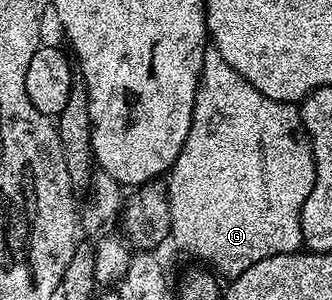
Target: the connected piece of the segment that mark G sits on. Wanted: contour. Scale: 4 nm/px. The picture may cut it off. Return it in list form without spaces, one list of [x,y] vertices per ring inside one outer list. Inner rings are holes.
[[[214,47],[205,49],[200,82],[194,99],[194,115],[190,119],[190,135],[186,135],[186,143],[182,143],[182,151],[178,151],[178,159],[173,163],[166,177],[168,202],[170,203],[170,227],[172,228],[171,240],[173,242],[176,240],[178,248],[185,249],[186,252],[193,253],[194,256],[201,257],[204,261],[209,261],[209,263],[204,263],[211,266],[217,274],[225,273],[225,278],[228,279],[236,277],[242,271],[246,271],[246,267],[254,267],[254,263],[262,263],[262,259],[270,259],[270,255],[294,253],[304,245],[300,216],[315,182],[316,160],[312,154],[312,145],[308,142],[308,133],[304,130],[304,124],[300,118],[299,108],[295,104],[275,101],[262,95],[262,91],[258,91],[254,83],[242,79],[242,75],[238,75],[238,71],[234,71],[234,67],[230,67],[226,59],[222,59],[218,50]]]

